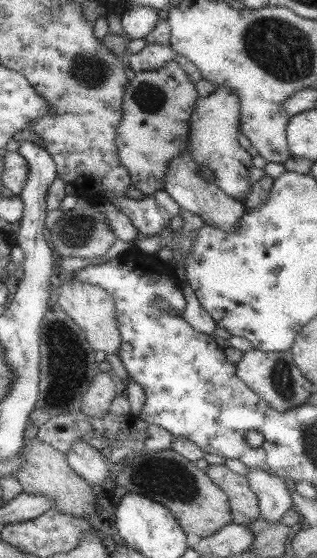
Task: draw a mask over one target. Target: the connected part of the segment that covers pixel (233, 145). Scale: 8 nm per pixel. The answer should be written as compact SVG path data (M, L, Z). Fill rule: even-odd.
M219 86L207 97L200 97L196 101L192 118L189 121L190 137L189 147L192 151L194 160L207 169L207 175L211 183L217 184L228 196L241 201L241 196L249 193L249 168L253 166L251 154L245 151L237 141L236 133L240 128L240 99L239 96L232 92L228 87Z

